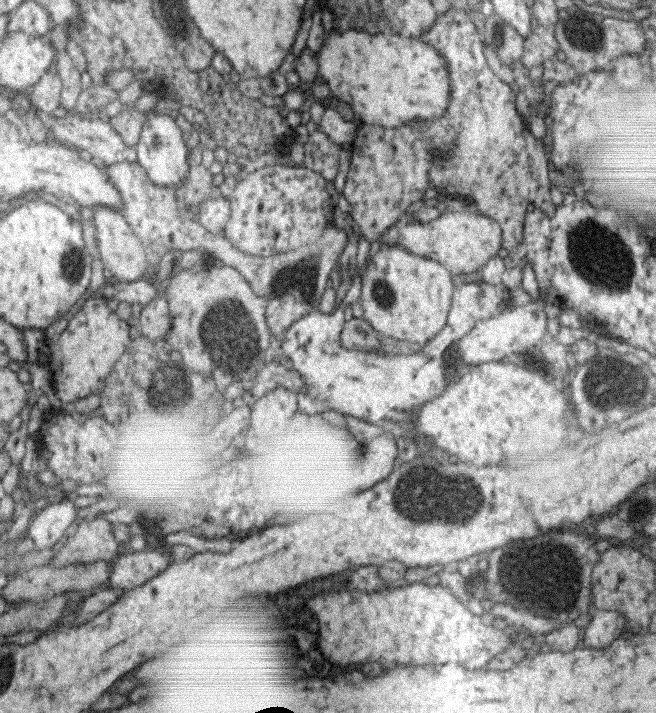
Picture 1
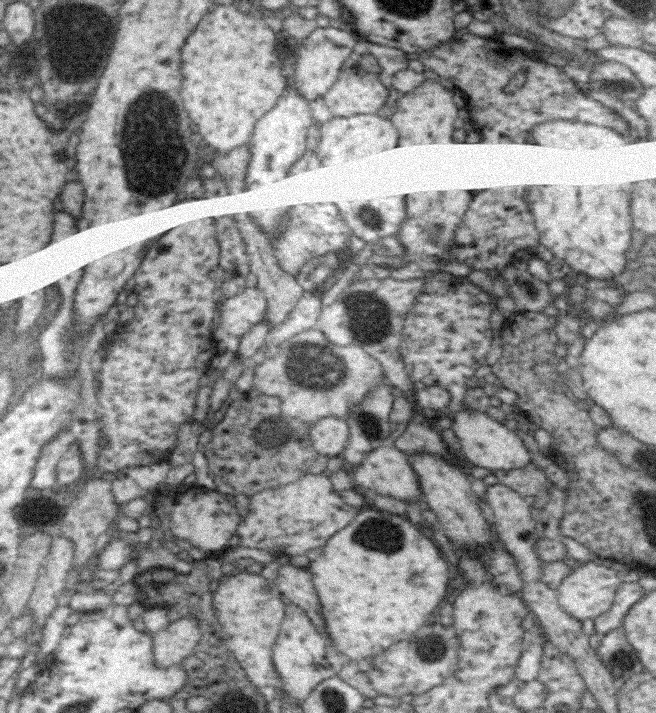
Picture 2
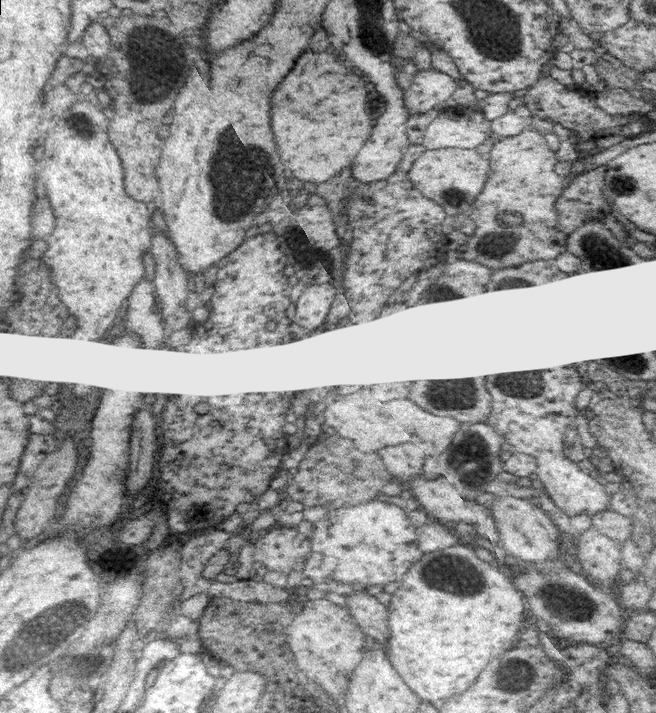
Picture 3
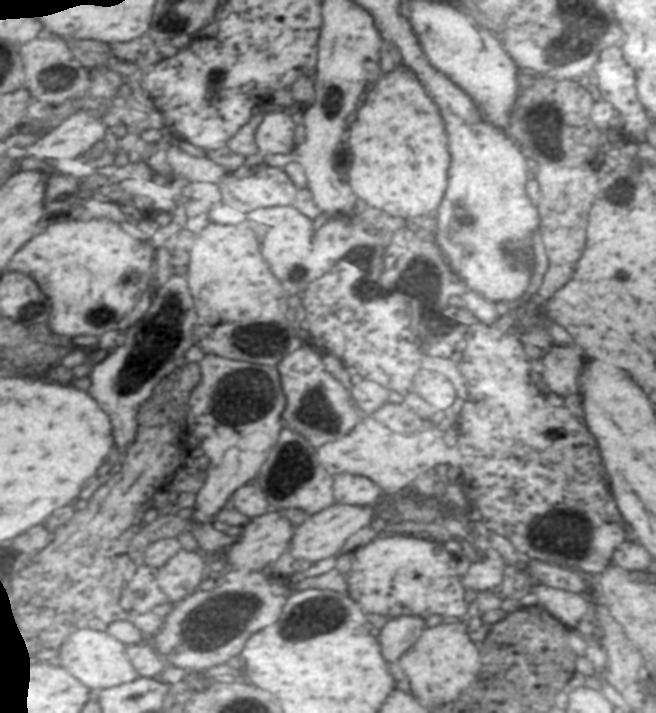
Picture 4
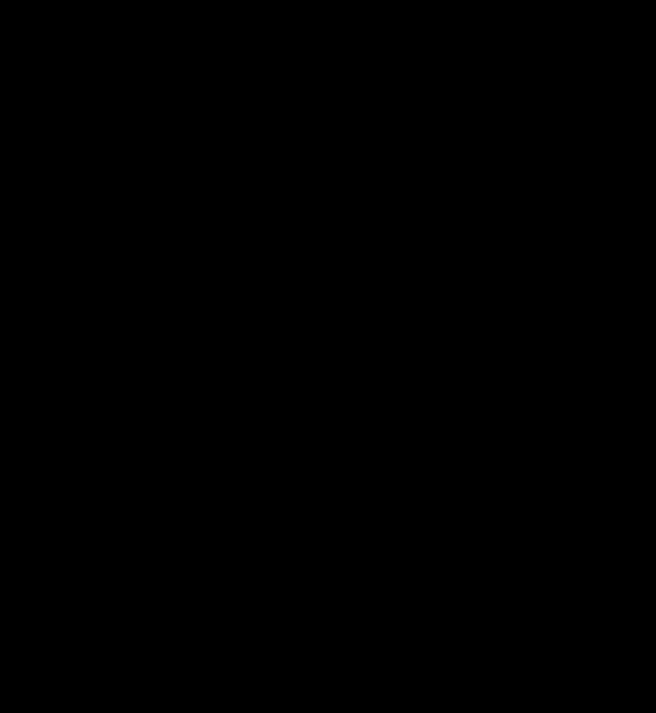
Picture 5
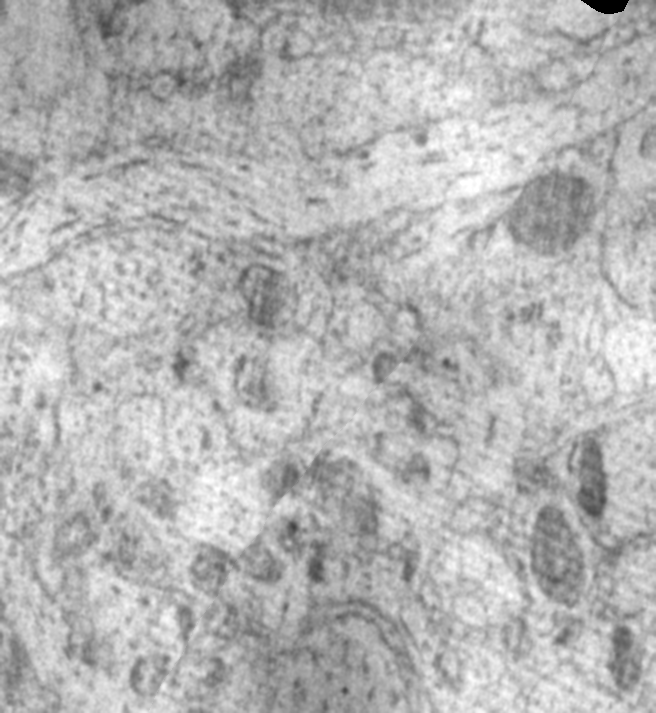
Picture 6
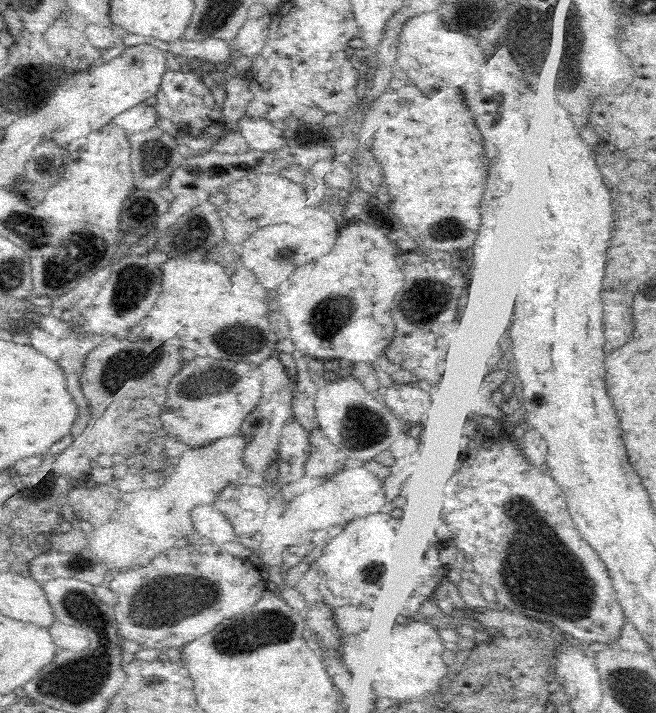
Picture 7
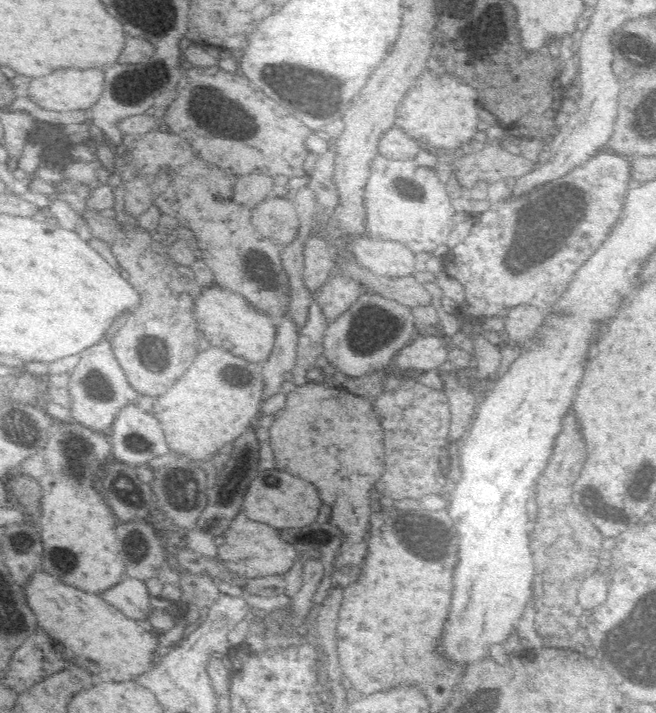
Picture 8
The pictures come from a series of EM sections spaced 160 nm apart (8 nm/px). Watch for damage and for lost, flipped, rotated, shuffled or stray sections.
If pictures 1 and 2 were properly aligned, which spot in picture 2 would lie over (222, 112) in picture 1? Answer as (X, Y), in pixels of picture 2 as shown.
(544, 395)

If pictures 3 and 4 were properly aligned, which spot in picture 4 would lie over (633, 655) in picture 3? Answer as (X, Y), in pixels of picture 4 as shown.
(148, 681)

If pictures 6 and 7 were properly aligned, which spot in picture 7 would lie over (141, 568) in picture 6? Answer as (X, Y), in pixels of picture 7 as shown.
(118, 210)

